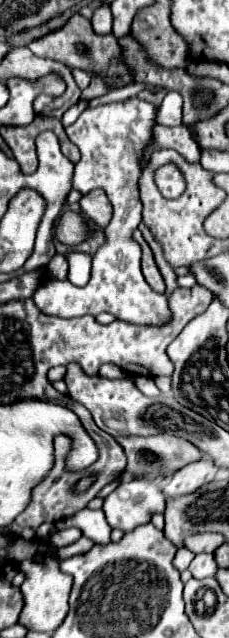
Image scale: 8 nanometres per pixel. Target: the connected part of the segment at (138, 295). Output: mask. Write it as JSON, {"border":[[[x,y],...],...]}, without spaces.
{"border":[[[123,101],[123,103],[111,103],[111,105],[99,105],[95,109],[85,109],[79,119],[67,127],[67,137],[79,147],[81,151],[81,161],[75,165],[71,187],[77,189],[79,193],[85,195],[94,189],[103,189],[113,205],[113,221],[107,225],[105,233],[105,243],[97,249],[93,255],[93,273],[91,279],[85,287],[75,287],[69,281],[45,281],[43,287],[37,287],[33,293],[35,305],[49,315],[59,315],[59,317],[81,317],[81,315],[99,315],[99,313],[111,313],[115,319],[133,323],[133,325],[165,325],[171,321],[171,309],[167,305],[167,297],[155,293],[139,267],[141,259],[141,247],[133,239],[133,229],[141,223],[141,199],[139,199],[139,177],[141,177],[141,163],[139,159],[143,157],[143,151],[147,145],[151,145],[153,129],[157,125],[157,105],[147,103],[147,101]]]}

